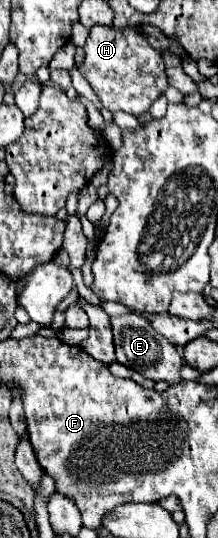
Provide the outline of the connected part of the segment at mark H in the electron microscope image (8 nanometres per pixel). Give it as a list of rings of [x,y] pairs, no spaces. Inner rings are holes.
[[[94,25],[86,39],[84,51],[86,57],[78,71],[92,85],[102,105],[112,113],[126,111],[138,117],[140,113],[146,113],[150,105],[168,89],[162,53],[148,43],[140,27],[114,29],[106,25]]]

